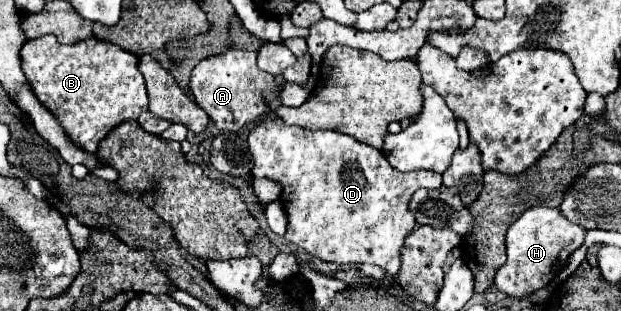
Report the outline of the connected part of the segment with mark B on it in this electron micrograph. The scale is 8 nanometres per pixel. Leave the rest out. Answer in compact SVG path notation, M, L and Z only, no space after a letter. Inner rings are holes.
M44 35L32 41L26 41L20 49L22 71L30 81L30 87L38 101L58 119L64 127L66 135L88 153L96 153L98 143L122 121L136 119L142 111L148 109L148 95L144 87L144 77L138 69L138 57L120 49L114 43L90 37L86 41L78 41L74 45L62 45L54 35Z

